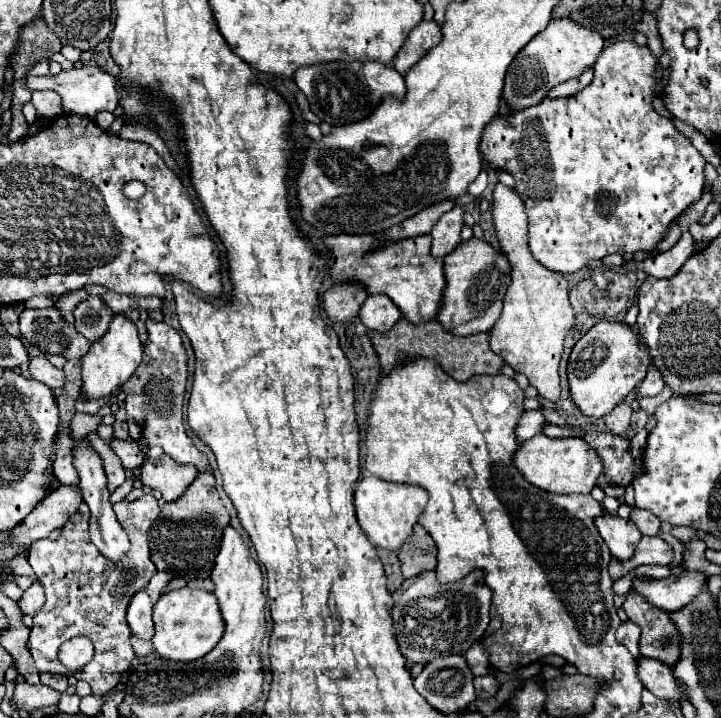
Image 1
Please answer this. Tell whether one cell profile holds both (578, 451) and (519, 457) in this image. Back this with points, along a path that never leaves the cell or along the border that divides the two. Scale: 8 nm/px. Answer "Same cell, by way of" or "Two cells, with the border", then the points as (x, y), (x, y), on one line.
Same cell, by way of (577, 452), (531, 466)

